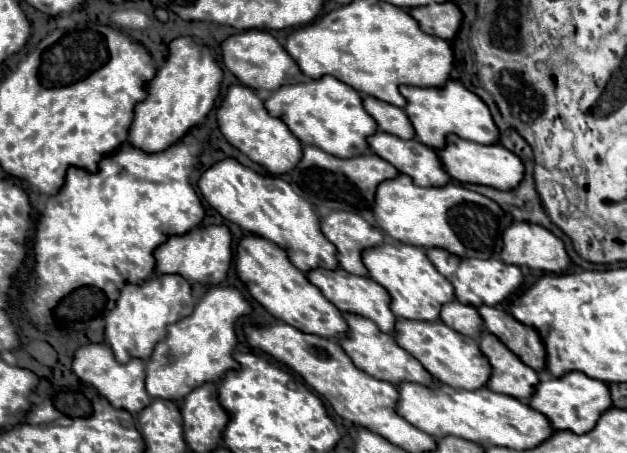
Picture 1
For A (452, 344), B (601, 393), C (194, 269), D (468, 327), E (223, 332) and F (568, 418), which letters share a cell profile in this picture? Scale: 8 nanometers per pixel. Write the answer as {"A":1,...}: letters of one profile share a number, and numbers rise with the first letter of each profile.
{"A":1,"B":2,"C":3,"D":4,"E":5,"F":2}

